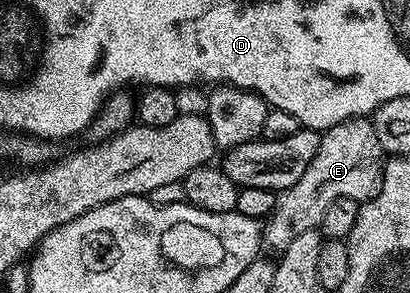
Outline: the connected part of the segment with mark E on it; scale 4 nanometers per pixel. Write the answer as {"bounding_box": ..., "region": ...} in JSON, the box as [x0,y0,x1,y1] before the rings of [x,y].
{"bounding_box":[264,118,384,253],"region":[[[369,118],[349,119],[335,127],[328,127],[321,132],[321,137],[320,145],[316,149],[316,157],[312,157],[312,165],[308,165],[308,169],[304,169],[304,177],[300,177],[300,181],[296,181],[296,185],[280,192],[274,200],[274,212],[265,220],[264,243],[267,248],[271,247],[274,253],[280,253],[288,245],[292,245],[292,241],[296,241],[296,237],[300,237],[300,233],[308,233],[321,228],[324,209],[328,205],[332,205],[332,201],[336,201],[340,197],[365,201],[377,195],[378,190],[382,187],[384,152],[376,137],[373,122]]]}

